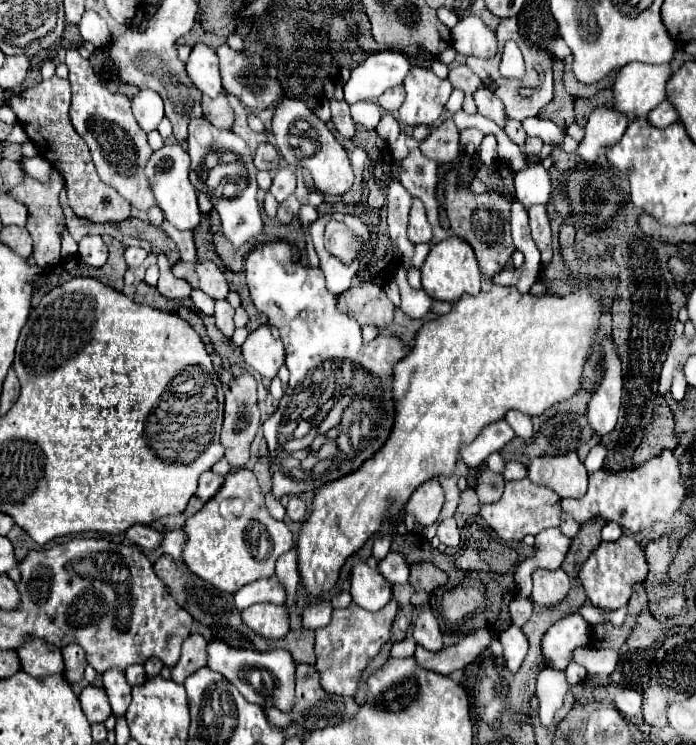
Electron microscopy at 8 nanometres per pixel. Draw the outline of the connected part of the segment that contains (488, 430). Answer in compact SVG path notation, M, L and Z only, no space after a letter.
M505 419L495 421L487 425L471 445L465 445L461 449L461 459L469 467L479 467L493 451L501 451L513 437L515 433Z

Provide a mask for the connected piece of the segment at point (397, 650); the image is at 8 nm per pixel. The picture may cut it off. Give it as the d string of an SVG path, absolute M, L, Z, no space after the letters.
M407 636L399 642L395 642L391 648L391 658L407 658L413 656L417 642L412 636Z

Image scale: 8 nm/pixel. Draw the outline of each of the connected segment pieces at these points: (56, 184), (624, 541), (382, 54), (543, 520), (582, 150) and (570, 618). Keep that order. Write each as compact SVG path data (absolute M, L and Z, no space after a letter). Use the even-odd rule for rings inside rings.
M53 169L53 175L51 175L49 183L39 183L39 181L25 175L25 181L21 185L7 191L7 195L11 195L13 199L17 199L17 201L21 201L21 203L25 203L29 207L31 217L26 228L33 239L32 257L35 257L39 267L55 265L55 263L61 261L61 251L59 251L61 249L61 229L65 225L63 211L61 211L59 199L57 199L61 189L63 189L63 177L61 177L61 173L57 169Z
M623 535L615 543L601 543L579 571L579 579L585 587L587 599L601 609L623 607L631 597L631 587L643 581L645 575L647 575L647 563L645 563L643 549L631 535Z
M379 51L369 55L351 71L351 79L345 85L345 101L353 105L361 99L377 99L387 89L403 85L409 71L411 63L403 53Z
M529 477L519 481L507 481L505 493L497 503L481 505L481 517L487 521L487 525L505 541L521 541L525 535L537 535L547 527L559 527L561 517L561 505L559 495L555 491L535 485L529 481Z
M599 107L589 115L585 137L577 147L577 155L583 157L589 163L595 163L599 159L601 149L613 147L625 133L629 125L629 119L613 109Z
M571 613L555 621L543 635L543 655L549 667L565 669L573 649L589 643L589 623L579 615Z

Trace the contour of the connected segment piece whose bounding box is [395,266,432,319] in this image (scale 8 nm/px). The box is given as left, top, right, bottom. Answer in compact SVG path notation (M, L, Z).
M400 266L395 274L395 283L401 291L401 309L411 319L423 318L430 312L432 299L425 295L423 289L413 289L407 281L407 269Z

